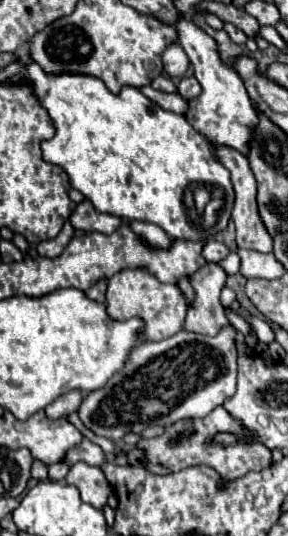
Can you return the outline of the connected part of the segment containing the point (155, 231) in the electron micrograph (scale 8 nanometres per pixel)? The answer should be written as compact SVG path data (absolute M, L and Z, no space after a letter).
M132 221L130 227L132 227L134 233L142 235L154 247L170 249L170 245L172 245L172 239L162 229L158 229L158 225L150 225L150 223L142 223L142 221Z

